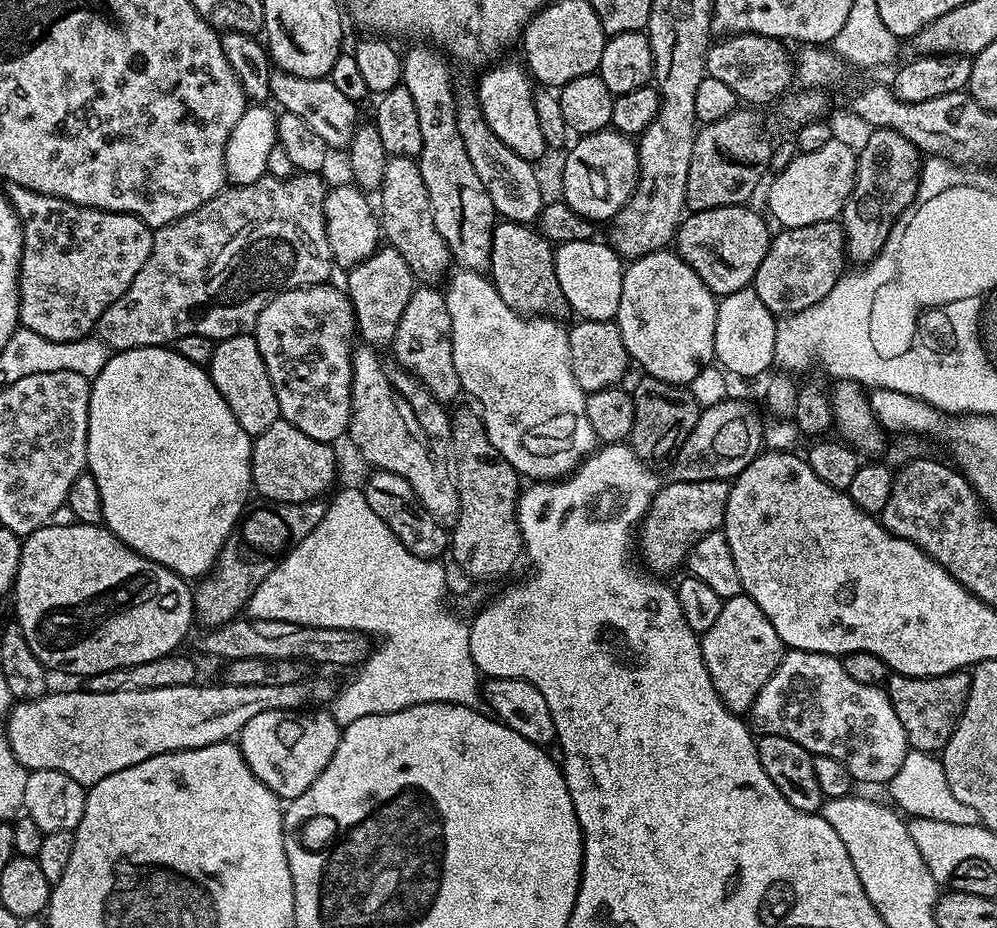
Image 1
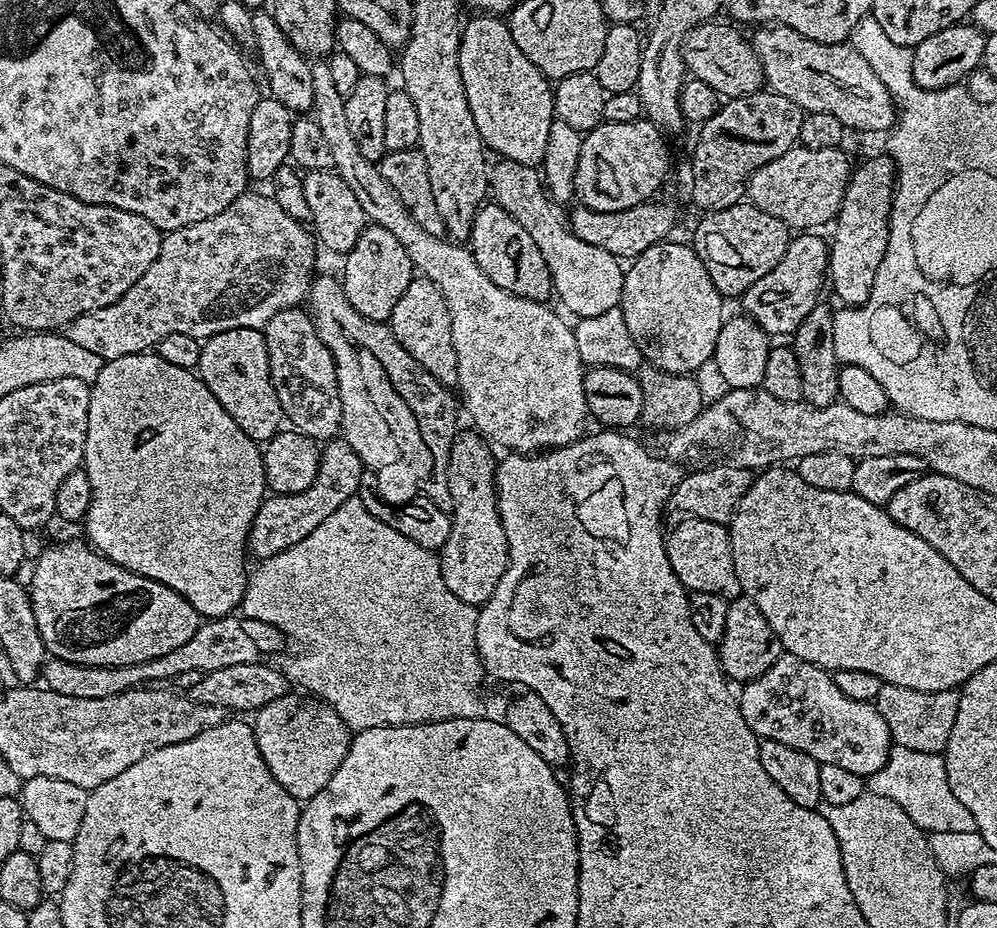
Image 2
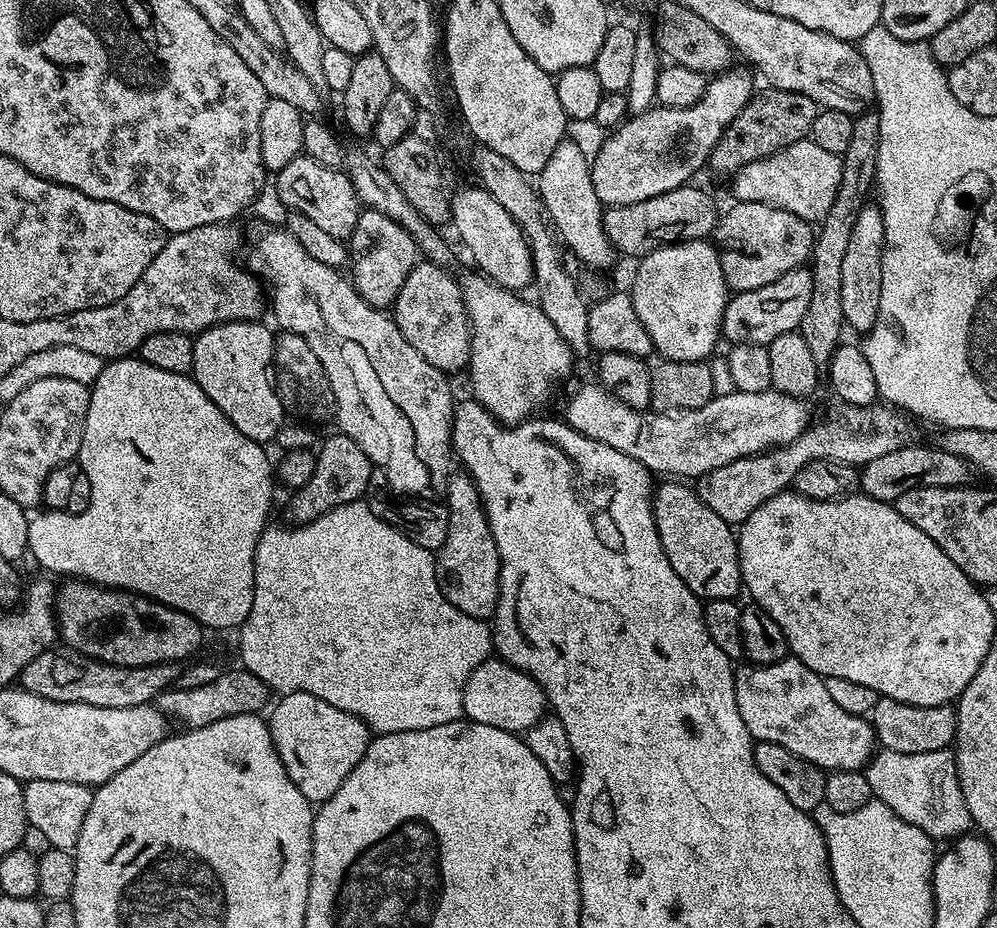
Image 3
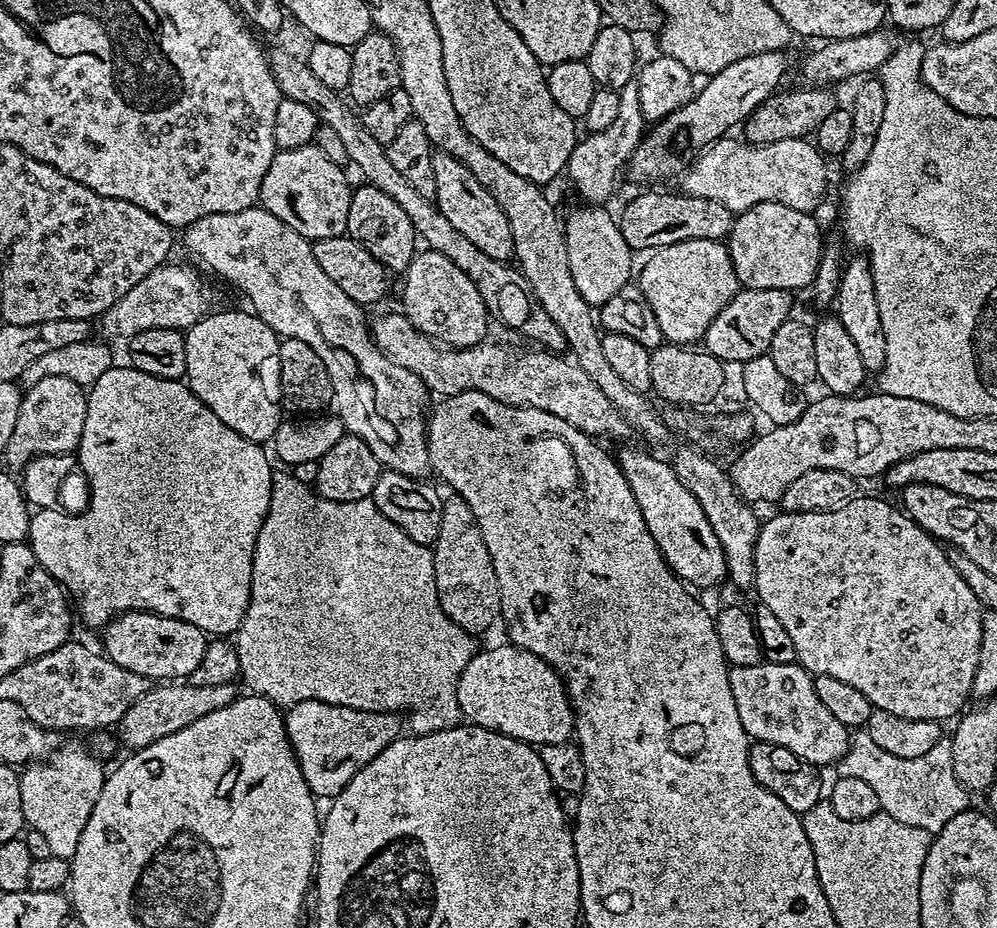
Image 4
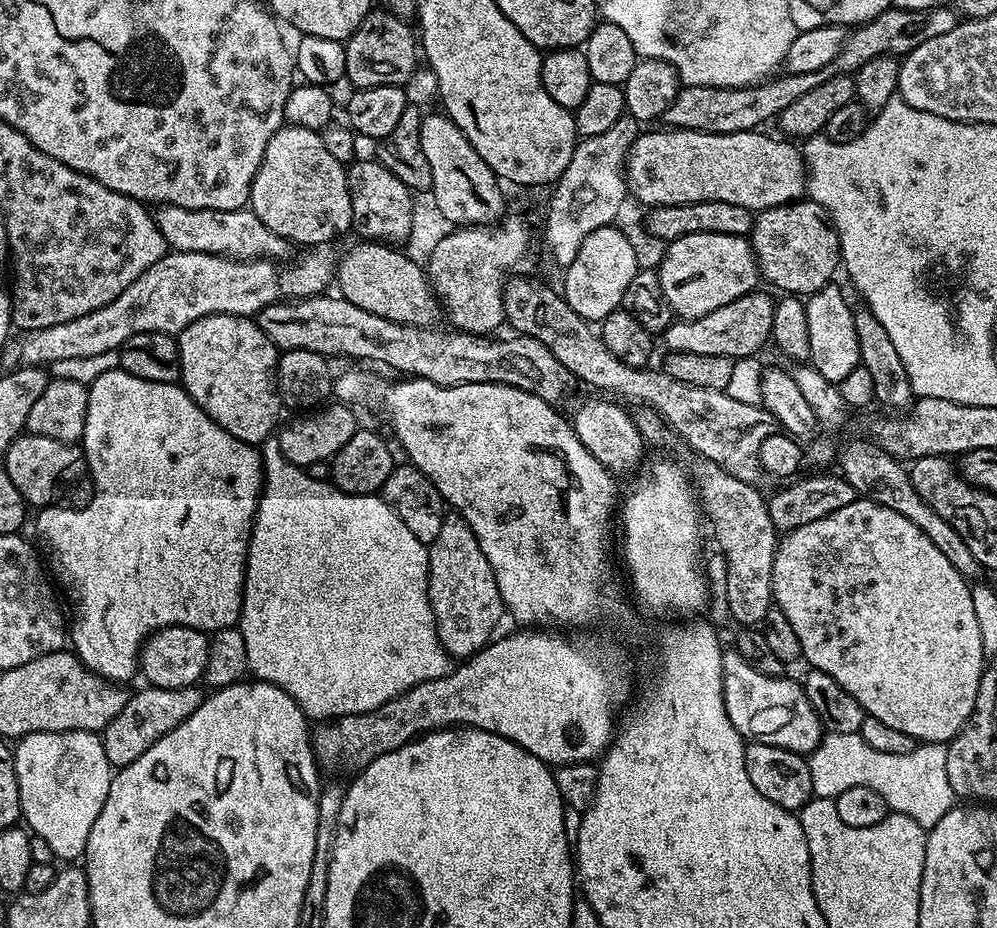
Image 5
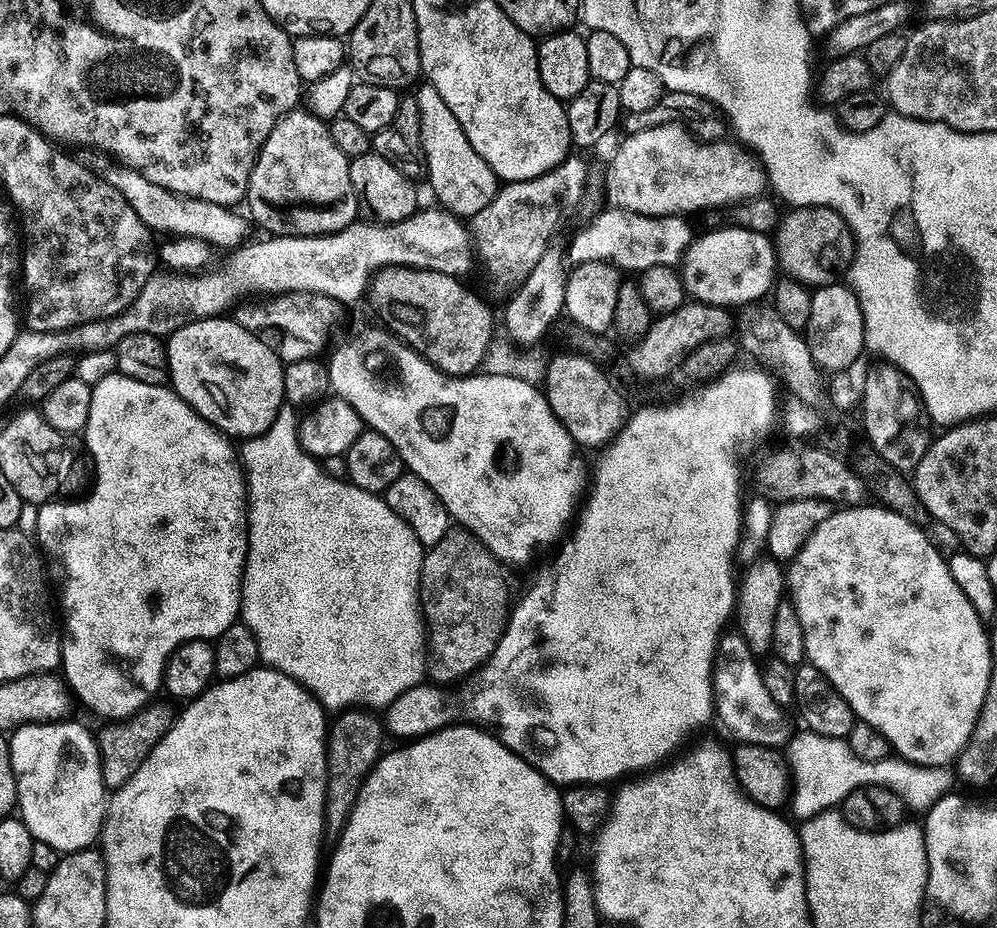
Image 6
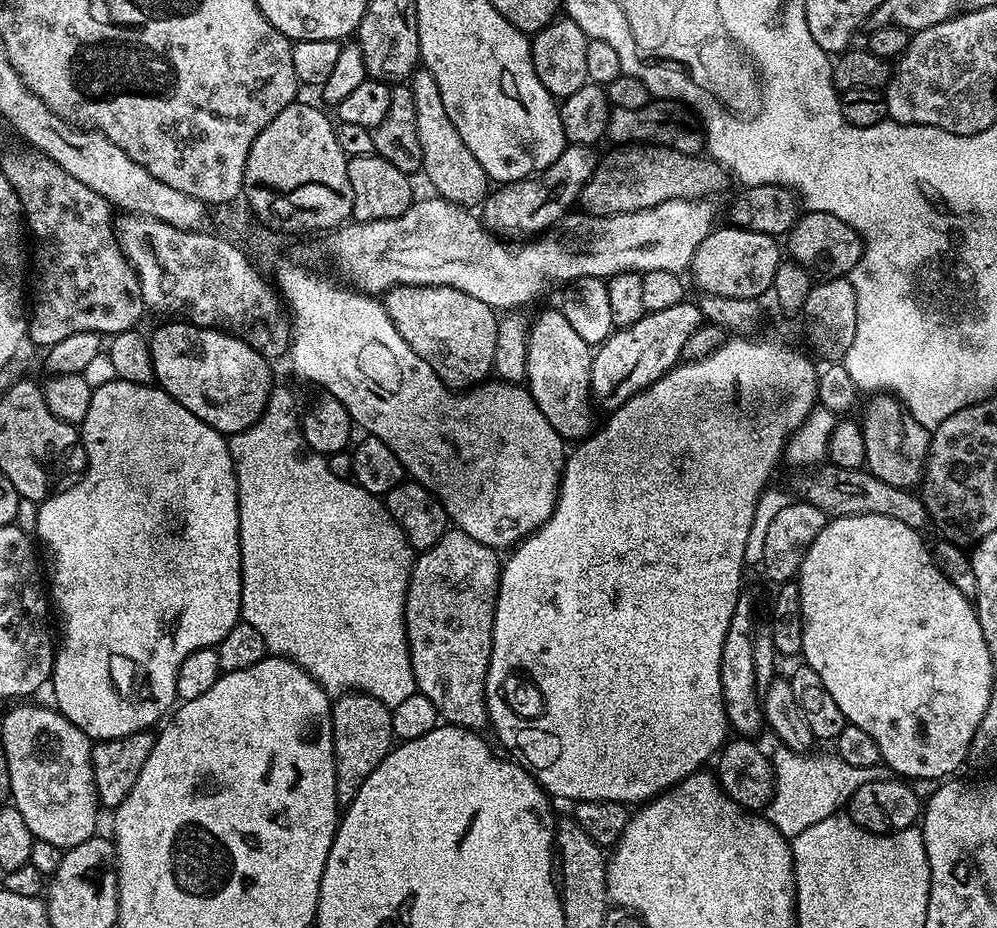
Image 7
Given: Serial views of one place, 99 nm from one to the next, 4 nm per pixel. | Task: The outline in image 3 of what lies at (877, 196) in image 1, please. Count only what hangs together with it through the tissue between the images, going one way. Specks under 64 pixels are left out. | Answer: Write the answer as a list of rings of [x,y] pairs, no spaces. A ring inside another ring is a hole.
[[[865,203],[860,209],[854,230],[850,230],[850,242],[842,261],[842,314],[845,325],[856,332],[872,331],[878,318],[878,302],[882,294],[882,254],[884,253],[884,223],[879,207]]]

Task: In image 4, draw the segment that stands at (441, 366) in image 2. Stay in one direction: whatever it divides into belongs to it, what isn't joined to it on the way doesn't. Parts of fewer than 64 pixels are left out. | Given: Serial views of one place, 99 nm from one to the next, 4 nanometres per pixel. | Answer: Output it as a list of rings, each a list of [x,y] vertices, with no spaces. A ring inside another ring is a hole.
[[[420,250],[410,266],[402,273],[404,280],[404,317],[422,334],[447,348],[469,348],[483,344],[489,337],[490,313],[478,286],[450,260],[446,254]]]

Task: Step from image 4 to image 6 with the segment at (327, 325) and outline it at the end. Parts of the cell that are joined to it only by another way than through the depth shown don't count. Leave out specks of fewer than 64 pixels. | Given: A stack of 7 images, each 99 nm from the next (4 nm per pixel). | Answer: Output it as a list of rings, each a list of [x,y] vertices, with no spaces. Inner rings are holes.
[[[120,166],[117,169],[117,172],[107,173],[108,183],[117,188],[122,198],[130,202],[130,206],[134,206],[134,214],[138,214],[138,218],[142,218],[142,222],[153,233],[165,232],[171,238],[201,240],[213,249],[224,248],[223,250],[239,248],[249,239],[249,217],[239,216],[229,205],[202,202],[193,196],[175,196],[170,190],[150,182],[148,178],[142,178],[132,168]]]

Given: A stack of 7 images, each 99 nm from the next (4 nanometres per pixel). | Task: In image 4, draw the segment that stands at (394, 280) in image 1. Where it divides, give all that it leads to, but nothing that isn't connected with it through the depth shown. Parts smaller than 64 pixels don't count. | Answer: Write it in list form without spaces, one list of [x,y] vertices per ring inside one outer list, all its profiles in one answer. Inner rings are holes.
[[[367,182],[361,185],[352,194],[347,235],[353,236],[359,244],[366,246],[366,250],[370,250],[370,254],[374,254],[374,258],[382,262],[382,266],[389,273],[402,274],[418,251],[418,237],[414,226],[409,216],[398,206],[398,202],[390,198],[390,194],[384,194]]]

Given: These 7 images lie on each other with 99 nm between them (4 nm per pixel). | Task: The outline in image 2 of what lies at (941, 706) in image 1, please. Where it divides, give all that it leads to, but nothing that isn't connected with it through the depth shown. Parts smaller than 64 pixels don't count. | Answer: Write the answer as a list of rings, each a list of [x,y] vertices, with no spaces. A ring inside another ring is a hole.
[[[884,683],[882,690],[878,690],[874,706],[886,722],[893,745],[906,746],[906,750],[918,750],[922,754],[940,754],[950,742],[950,730],[954,730],[954,718],[958,718],[959,701],[959,691],[954,688],[927,692]]]

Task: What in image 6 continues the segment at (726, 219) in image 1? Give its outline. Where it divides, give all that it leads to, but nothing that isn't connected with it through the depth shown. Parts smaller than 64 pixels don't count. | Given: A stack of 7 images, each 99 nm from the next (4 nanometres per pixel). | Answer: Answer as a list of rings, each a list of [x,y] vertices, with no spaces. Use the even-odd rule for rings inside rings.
[[[792,208],[779,217],[774,229],[774,249],[779,271],[815,290],[837,283],[852,264],[854,241],[844,219],[833,208]]]

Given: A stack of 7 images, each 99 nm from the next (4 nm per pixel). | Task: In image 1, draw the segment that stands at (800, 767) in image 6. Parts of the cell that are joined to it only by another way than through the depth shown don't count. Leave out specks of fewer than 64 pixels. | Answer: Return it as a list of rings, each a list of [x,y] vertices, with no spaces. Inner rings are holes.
[[[905,751],[902,766],[894,774],[894,778],[887,781],[886,788],[892,795],[891,803],[905,817],[935,818],[937,822],[951,822],[957,826],[974,826],[980,823],[978,813],[971,806],[966,806],[966,802],[961,802],[954,790],[950,790],[950,782],[946,782],[944,761],[931,752]]]

